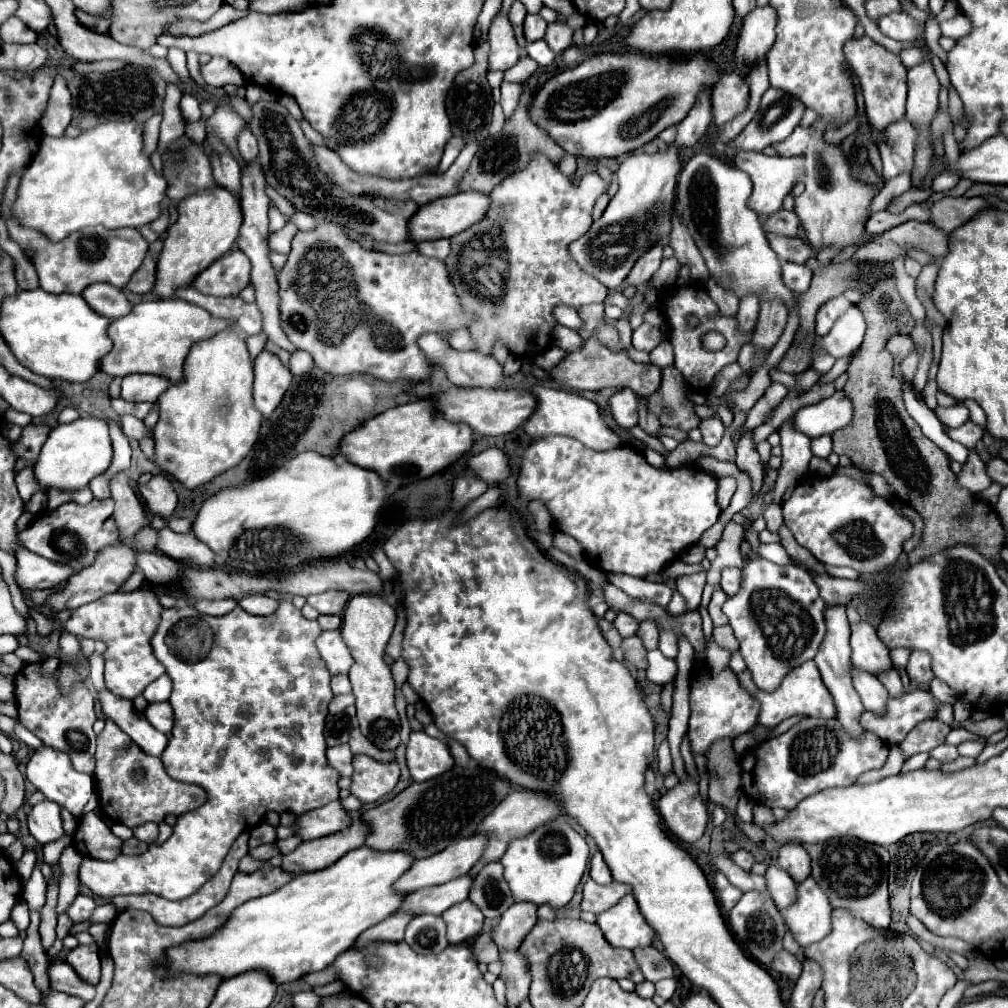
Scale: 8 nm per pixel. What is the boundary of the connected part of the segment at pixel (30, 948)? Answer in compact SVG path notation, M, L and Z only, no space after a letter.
M31 912L31 924L27 928L27 938L25 938L25 946L21 956L25 958L29 970L33 972L33 978L37 982L37 988L41 990L43 998L49 996L49 978L47 978L47 952L41 946L41 936L37 932L41 922L41 916L37 912Z

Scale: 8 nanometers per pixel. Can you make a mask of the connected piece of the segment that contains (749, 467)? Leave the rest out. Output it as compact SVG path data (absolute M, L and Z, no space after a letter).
M747 432L739 440L735 464L741 468L741 472L745 472L751 478L751 494L757 494L761 490L761 484L763 484L763 464L759 460L755 446L753 446L751 432Z

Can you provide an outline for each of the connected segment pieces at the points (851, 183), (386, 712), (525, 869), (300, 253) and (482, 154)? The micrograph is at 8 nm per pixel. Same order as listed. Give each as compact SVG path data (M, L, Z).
M813 134L803 156L807 170L805 192L795 198L795 214L801 218L801 226L805 228L809 244L815 250L821 250L831 244L843 250L845 246L857 242L863 234L867 208L877 192L851 176L845 154L839 146L825 144L823 134Z
M357 594L347 602L347 608L343 612L343 624L341 624L343 640L349 646L351 656L355 660L349 670L349 680L353 686L359 728L365 734L365 738L369 738L375 746L383 750L395 750L397 744L401 742L399 738L401 726L395 708L395 682L391 676L391 668L383 658L395 620L397 620L397 612L393 606L389 606L383 600L383 596Z
M561 816L553 818L553 822L547 822L545 826L539 826L539 830L533 830L533 834L509 842L501 864L505 866L505 880L513 892L515 902L533 902L537 906L551 904L557 910L569 904L573 898L575 888L587 870L587 860L587 842L567 824L567 818Z
M319 224L313 230L297 232L293 236L291 252L285 266L279 272L281 292L281 330L295 344L313 356L315 364L331 374L363 372L381 380L423 380L431 372L431 364L417 346L417 336L425 332L437 332L447 338L449 330L469 326L469 314L465 314L455 296L455 288L449 280L447 268L441 260L419 254L419 250L407 254L379 254L361 248L351 238L345 238L345 230L337 224Z
M525 90L525 94L521 96L521 102L515 110L515 114L511 118L505 120L505 126L501 130L501 134L497 136L491 136L491 138L485 138L481 144L479 144L479 150L469 166L469 170L465 172L463 180L461 180L461 190L463 192L481 192L481 194L489 194L497 184L501 184L507 176L515 174L515 172L521 172L529 162L531 162L531 156L533 154L545 154L553 164L559 164L561 158L565 156L565 150L559 148L541 128L537 128L529 116L527 116L527 106L529 106L529 100L531 100L531 92Z

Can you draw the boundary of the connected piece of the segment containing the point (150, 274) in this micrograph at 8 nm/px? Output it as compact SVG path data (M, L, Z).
M157 238L151 246L149 246L149 252L143 260L143 264L137 268L137 272L131 276L131 280L127 282L125 290L127 292L133 292L133 294L145 294L153 288L153 282L155 282L155 262L157 262L157 256L163 248L163 240Z

